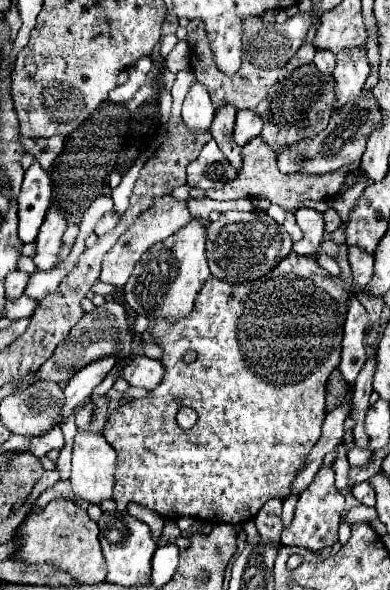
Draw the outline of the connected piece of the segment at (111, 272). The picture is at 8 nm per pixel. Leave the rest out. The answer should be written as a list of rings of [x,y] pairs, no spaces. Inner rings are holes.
[[[172,194],[160,196],[158,200],[154,200],[154,204],[142,212],[142,216],[138,216],[138,220],[134,220],[134,224],[118,238],[118,242],[112,246],[112,250],[104,256],[102,260],[102,274],[100,280],[106,284],[112,284],[116,288],[124,288],[124,284],[128,282],[134,264],[140,260],[140,256],[152,246],[158,244],[162,240],[166,240],[168,236],[172,236],[174,232],[178,232],[180,228],[184,228],[188,222],[192,220],[186,202],[176,200]]]

